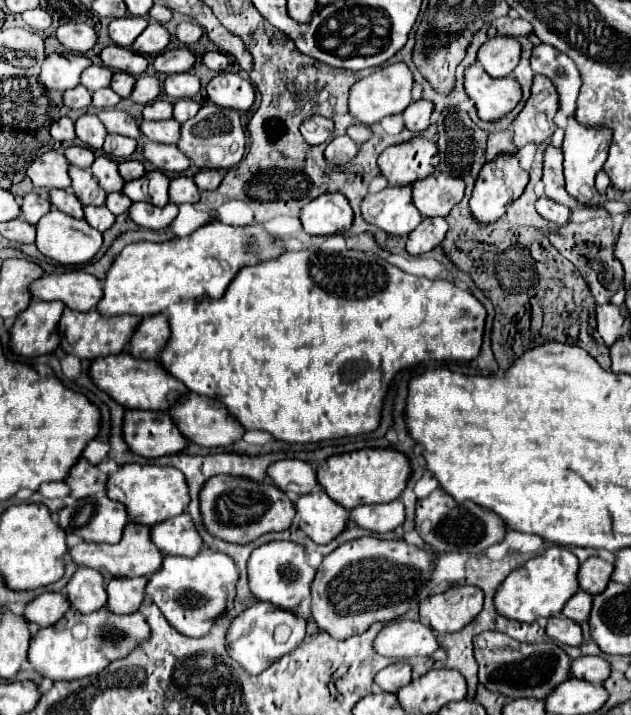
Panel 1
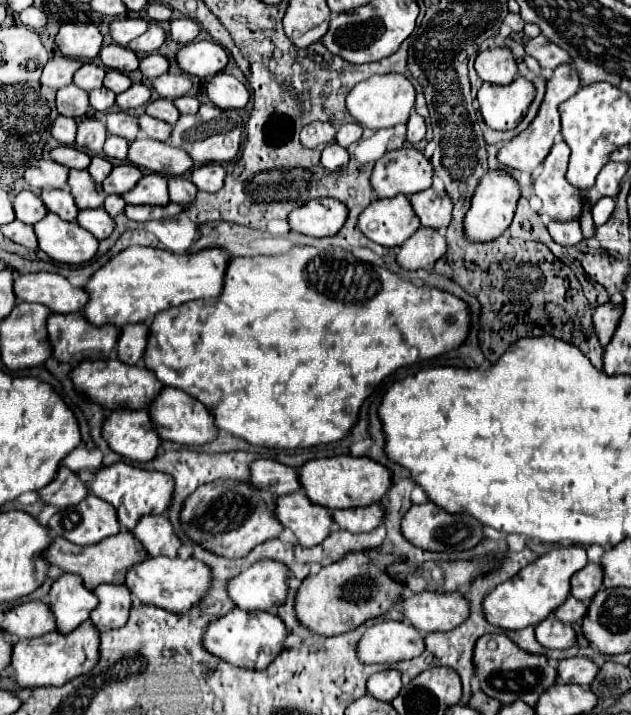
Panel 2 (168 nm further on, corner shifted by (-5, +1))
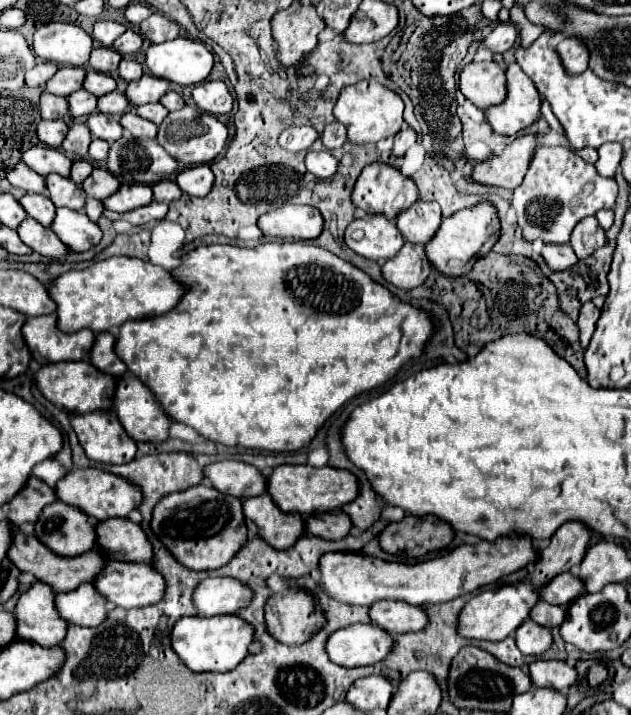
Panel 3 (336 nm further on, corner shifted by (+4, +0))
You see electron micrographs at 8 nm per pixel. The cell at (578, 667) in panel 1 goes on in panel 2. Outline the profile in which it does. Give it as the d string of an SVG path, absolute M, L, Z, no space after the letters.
M571 657L565 661L559 661L557 675L563 683L579 683L579 685L591 685L597 677L599 667L589 657Z

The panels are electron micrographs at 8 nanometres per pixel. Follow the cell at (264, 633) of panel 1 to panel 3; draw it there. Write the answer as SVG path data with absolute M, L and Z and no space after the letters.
M230 614L212 616L212 618L188 616L188 618L180 618L172 628L170 644L172 650L182 658L182 662L192 672L228 672L234 670L242 662L242 658L248 656L252 634L254 628L248 622Z

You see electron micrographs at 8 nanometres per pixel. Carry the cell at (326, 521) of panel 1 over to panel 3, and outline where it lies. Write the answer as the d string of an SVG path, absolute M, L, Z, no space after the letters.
M268 494L244 500L244 518L252 522L256 536L274 548L290 548L302 536L302 516L282 514Z

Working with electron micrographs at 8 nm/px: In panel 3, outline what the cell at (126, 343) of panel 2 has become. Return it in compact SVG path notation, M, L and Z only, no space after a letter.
M110 332L96 334L96 340L90 348L90 364L96 370L110 374L114 378L126 372L126 366L122 366L122 360L114 354L114 336Z

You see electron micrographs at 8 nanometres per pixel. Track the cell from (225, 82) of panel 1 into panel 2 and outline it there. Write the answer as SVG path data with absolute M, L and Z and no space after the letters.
M217 73L209 79L207 95L219 109L243 109L249 101L247 87L231 73Z

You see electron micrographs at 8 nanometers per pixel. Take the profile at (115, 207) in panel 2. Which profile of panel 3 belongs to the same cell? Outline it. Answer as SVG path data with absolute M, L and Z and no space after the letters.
M88 198L88 200L86 200L86 206L84 206L84 212L86 212L86 216L88 216L92 222L96 222L96 220L102 216L104 206L102 206L102 202L100 202L100 200Z

